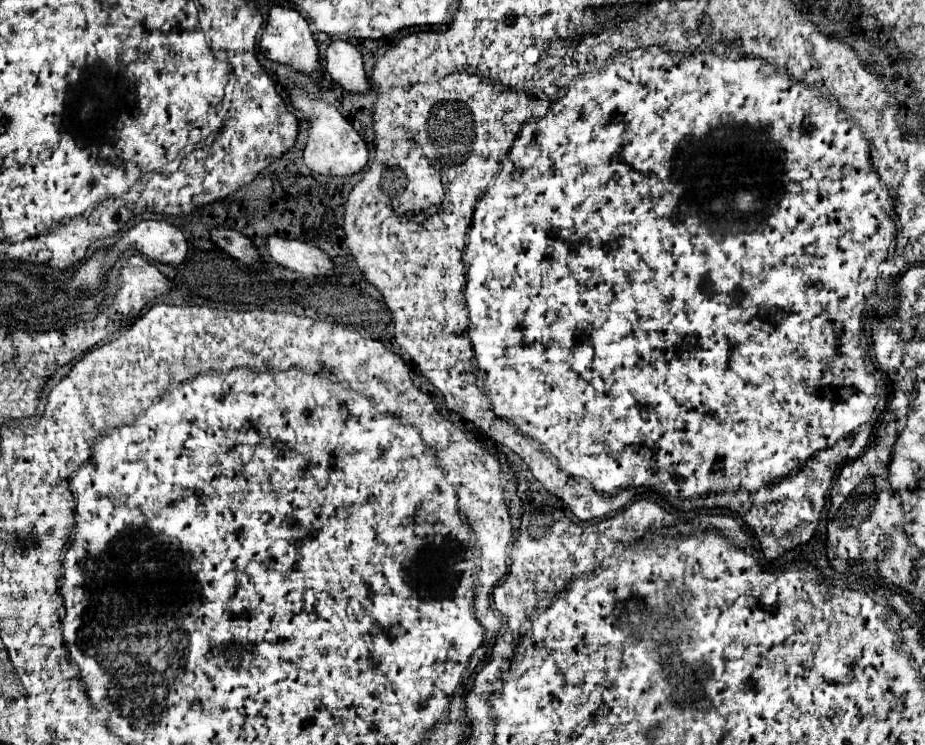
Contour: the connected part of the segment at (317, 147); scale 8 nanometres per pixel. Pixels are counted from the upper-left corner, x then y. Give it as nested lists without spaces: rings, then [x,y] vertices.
[[[291,86],[291,102],[309,120],[309,142],[307,142],[307,148],[303,154],[309,170],[313,170],[321,176],[349,178],[353,174],[359,174],[365,168],[367,158],[369,158],[367,144],[363,142],[363,138],[357,134],[357,130],[341,116],[341,112],[333,104],[323,102],[315,96],[307,96],[295,86]]]

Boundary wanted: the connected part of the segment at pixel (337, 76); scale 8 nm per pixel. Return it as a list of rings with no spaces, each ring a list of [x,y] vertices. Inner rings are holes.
[[[343,40],[331,42],[329,48],[325,50],[323,68],[347,92],[365,94],[371,90],[371,84],[363,68],[363,58],[359,50],[349,42],[343,42]]]

